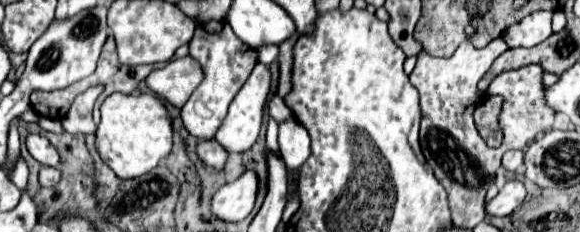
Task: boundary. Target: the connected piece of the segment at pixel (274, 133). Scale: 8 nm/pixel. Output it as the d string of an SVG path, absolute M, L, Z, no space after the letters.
M272 118L268 120L268 126L266 126L266 138L268 138L268 150L270 150L274 156L282 158L280 148L278 148L278 124L276 124Z

